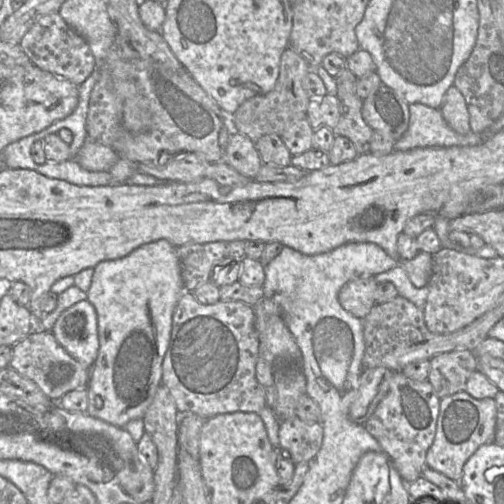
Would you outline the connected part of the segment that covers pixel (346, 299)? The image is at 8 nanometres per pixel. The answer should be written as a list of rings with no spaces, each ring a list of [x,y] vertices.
[[[374,277],[351,280],[340,289],[338,301],[347,312],[363,320],[376,304],[376,287]]]

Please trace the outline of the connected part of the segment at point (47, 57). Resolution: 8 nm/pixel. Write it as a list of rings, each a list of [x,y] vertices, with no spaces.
[[[58,12],[38,18],[24,34],[19,46],[33,65],[77,86],[97,68],[97,60],[86,40],[74,31]]]

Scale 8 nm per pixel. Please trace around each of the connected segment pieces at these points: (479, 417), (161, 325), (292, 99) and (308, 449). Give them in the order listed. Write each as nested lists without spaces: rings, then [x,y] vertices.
[[[465,390],[440,399],[436,433],[426,453],[426,466],[459,482],[463,466],[483,444],[494,443],[496,403],[494,398],[476,399]]]
[[[159,239],[136,248],[123,258],[101,261],[93,269],[87,300],[97,313],[99,351],[90,369],[86,412],[124,428],[129,421],[142,419],[162,383],[162,362],[170,340],[173,313],[185,291],[180,261],[176,247],[166,239]]]
[[[289,46],[281,55],[279,76],[275,87],[266,94],[256,95],[244,101],[232,114],[237,132],[256,142],[268,134],[281,137],[284,130],[292,123],[307,118],[310,97],[304,89],[304,78],[308,72],[308,63]]]
[[[298,417],[280,421],[279,447],[290,452],[295,464],[310,462],[318,453],[323,440],[323,427],[319,422],[306,422]]]

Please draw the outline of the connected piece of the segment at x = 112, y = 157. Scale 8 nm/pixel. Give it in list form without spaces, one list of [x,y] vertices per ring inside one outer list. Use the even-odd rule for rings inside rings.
[[[86,140],[78,151],[75,161],[91,172],[109,171],[120,155],[111,147],[94,140]]]

